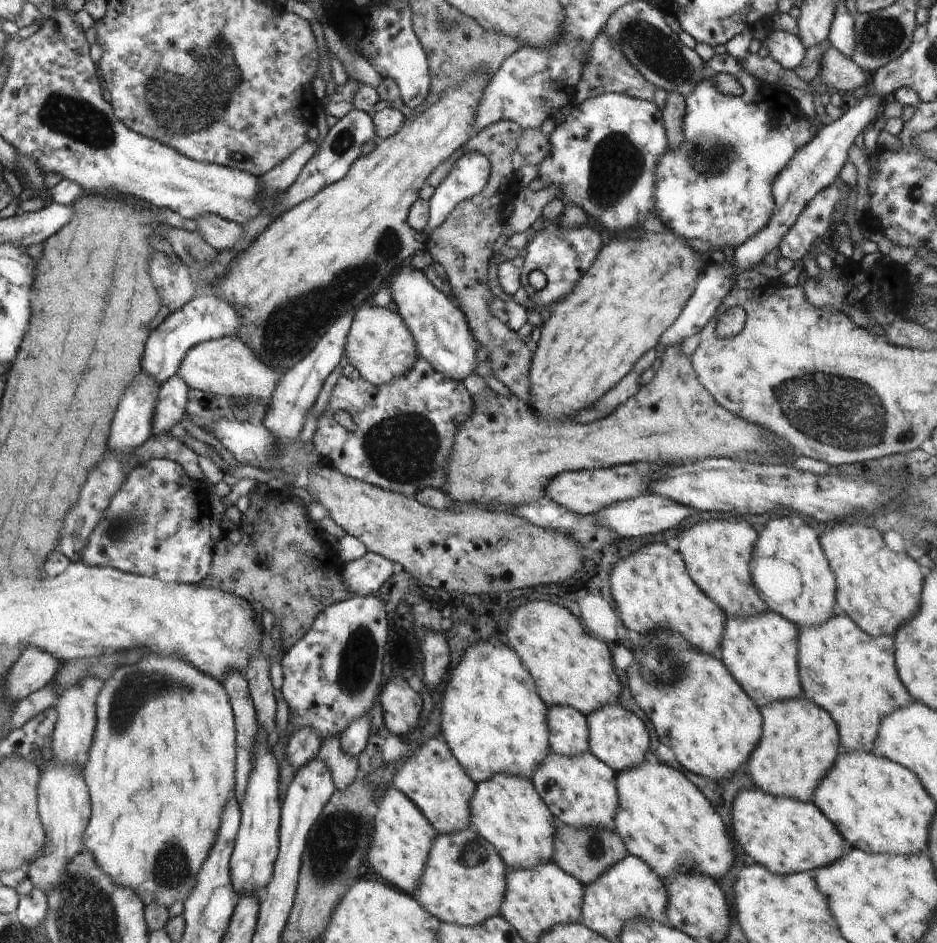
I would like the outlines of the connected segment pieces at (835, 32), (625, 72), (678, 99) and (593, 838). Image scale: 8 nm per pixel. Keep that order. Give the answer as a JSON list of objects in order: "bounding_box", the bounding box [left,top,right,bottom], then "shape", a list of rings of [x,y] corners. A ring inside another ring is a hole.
[{"bounding_box":[828,1,856,58],"shape":[[[843,1],[836,8],[835,18],[830,26],[828,44],[838,50],[838,52],[842,52],[844,56],[851,58],[856,42],[855,36],[853,17],[850,16],[850,12],[844,6]]]},{"bounding_box":[572,30,656,105],"shape":[[[602,30],[589,47],[587,59],[583,63],[581,78],[579,84],[576,86],[572,101],[574,105],[578,105],[588,98],[605,93],[626,94],[633,98],[654,101],[654,91],[656,88],[654,84],[650,84],[648,80],[645,80],[642,74],[639,74],[638,70],[634,69],[634,66],[631,66],[630,62],[626,60],[626,56],[622,56],[620,46],[616,46],[606,36],[606,32]],[[598,66],[604,68],[604,74],[597,74]]]},{"bounding_box":[661,90,686,149],"shape":[[[675,90],[667,92],[664,110],[661,113],[663,126],[670,149],[677,149],[684,142],[682,118],[686,114],[685,98]]]},{"bounding_box":[551,821,626,886],"shape":[[[559,821],[556,823],[556,834],[554,834],[554,854],[551,861],[563,872],[572,876],[582,886],[594,882],[600,874],[604,874],[610,866],[626,858],[624,842],[615,830],[596,828],[596,826],[584,826],[574,828]]]}]

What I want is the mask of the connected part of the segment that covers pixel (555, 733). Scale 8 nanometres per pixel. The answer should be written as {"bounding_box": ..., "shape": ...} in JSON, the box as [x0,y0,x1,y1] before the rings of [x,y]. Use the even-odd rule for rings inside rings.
{"bounding_box":[548,706,588,756],"shape":[[[548,706],[549,749],[562,756],[578,756],[588,748],[588,726],[582,712],[570,706]]]}

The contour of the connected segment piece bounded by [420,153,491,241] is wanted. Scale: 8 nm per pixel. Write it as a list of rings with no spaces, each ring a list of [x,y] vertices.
[[[483,154],[462,155],[429,198],[429,221],[420,232],[422,238],[428,241],[429,234],[448,218],[457,204],[477,195],[487,185],[490,173],[491,164]]]

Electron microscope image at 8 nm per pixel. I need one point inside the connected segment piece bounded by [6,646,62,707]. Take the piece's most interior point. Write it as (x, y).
(36, 669)

